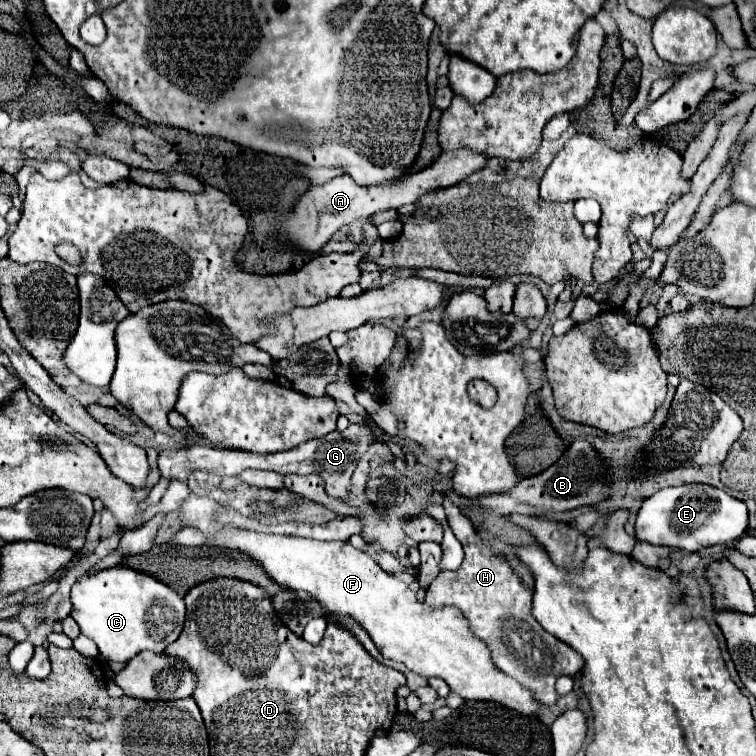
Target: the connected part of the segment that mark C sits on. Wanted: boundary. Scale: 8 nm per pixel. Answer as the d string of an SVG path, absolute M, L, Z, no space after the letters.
M108 568L94 576L82 576L72 586L72 618L78 622L80 632L88 638L92 638L100 650L100 656L106 664L122 662L126 664L130 658L134 658L140 650L150 650L154 654L162 654L168 644L172 644L184 626L184 600L166 584L158 582L156 578L148 574L134 572L130 568Z

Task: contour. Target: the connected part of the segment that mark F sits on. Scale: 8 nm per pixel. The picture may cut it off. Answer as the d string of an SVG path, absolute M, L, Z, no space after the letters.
M190 494L180 506L180 528L196 528L206 536L208 548L238 550L250 556L278 586L292 592L306 592L328 610L330 620L342 616L354 618L372 638L384 658L402 662L424 678L442 678L452 692L466 700L498 702L522 714L536 714L540 704L518 686L514 678L492 666L488 648L468 630L468 622L450 606L432 608L420 602L416 594L392 574L386 574L368 554L356 550L350 542L322 542L300 536L282 536L238 528L218 520L220 512L230 510L228 504Z

